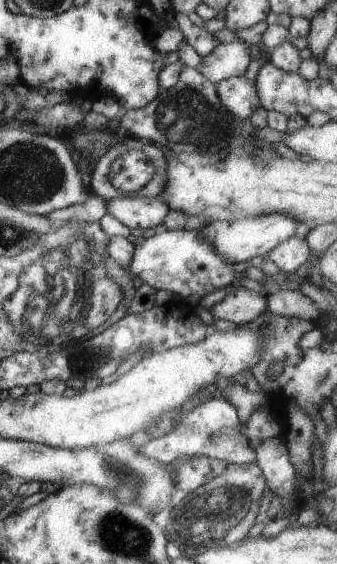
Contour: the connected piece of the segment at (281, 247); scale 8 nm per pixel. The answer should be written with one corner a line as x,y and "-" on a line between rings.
294,236
274,247
268,253
268,257
280,269
280,273
289,275
296,273
299,267
309,260
311,250
306,238

